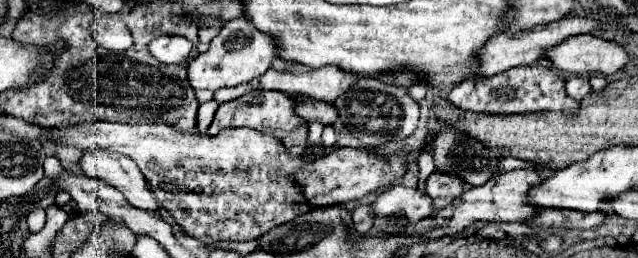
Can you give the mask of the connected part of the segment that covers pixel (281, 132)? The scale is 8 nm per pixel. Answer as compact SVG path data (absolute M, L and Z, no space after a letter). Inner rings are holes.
M253 90L237 100L225 102L217 108L215 118L209 126L209 136L215 136L221 132L221 128L253 128L261 132L273 134L281 144L285 144L289 154L301 156L307 148L307 124L297 118L295 104L287 94L281 92L269 92L269 90Z

